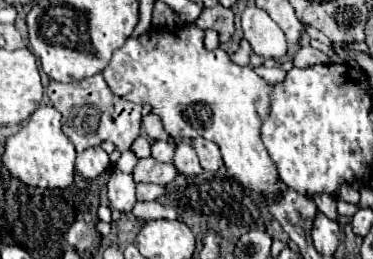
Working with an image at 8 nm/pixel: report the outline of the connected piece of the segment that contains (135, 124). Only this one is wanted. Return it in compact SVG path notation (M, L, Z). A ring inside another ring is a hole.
M100 73L80 79L80 81L74 81L74 83L50 81L48 97L50 97L52 105L62 113L64 133L76 145L78 153L82 153L88 147L100 145L104 141L112 141L118 151L126 151L132 145L132 141L140 135L142 107L128 103L122 97L116 97L108 89L108 85Z

